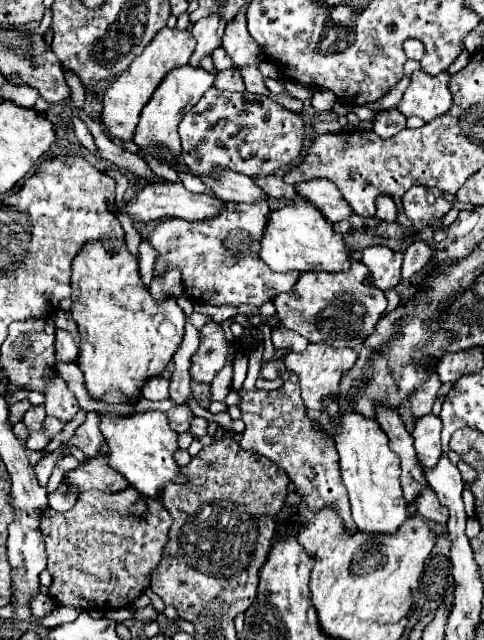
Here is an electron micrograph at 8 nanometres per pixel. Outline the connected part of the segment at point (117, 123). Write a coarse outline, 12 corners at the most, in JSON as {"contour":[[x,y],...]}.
{"contour":[[164,27],[110,83],[100,119],[132,139],[164,75],[190,61],[190,31]]}

